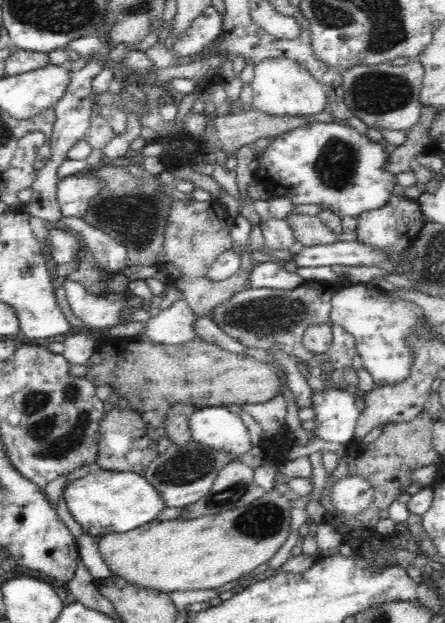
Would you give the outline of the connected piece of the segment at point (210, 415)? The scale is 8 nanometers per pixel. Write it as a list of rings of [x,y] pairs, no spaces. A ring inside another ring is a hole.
[[[226,405],[199,407],[190,417],[189,427],[192,433],[192,441],[212,449],[222,450],[224,453],[234,454],[236,457],[234,461],[238,461],[238,456],[246,454],[254,447],[250,439],[250,432],[244,425],[240,414],[230,411]]]

